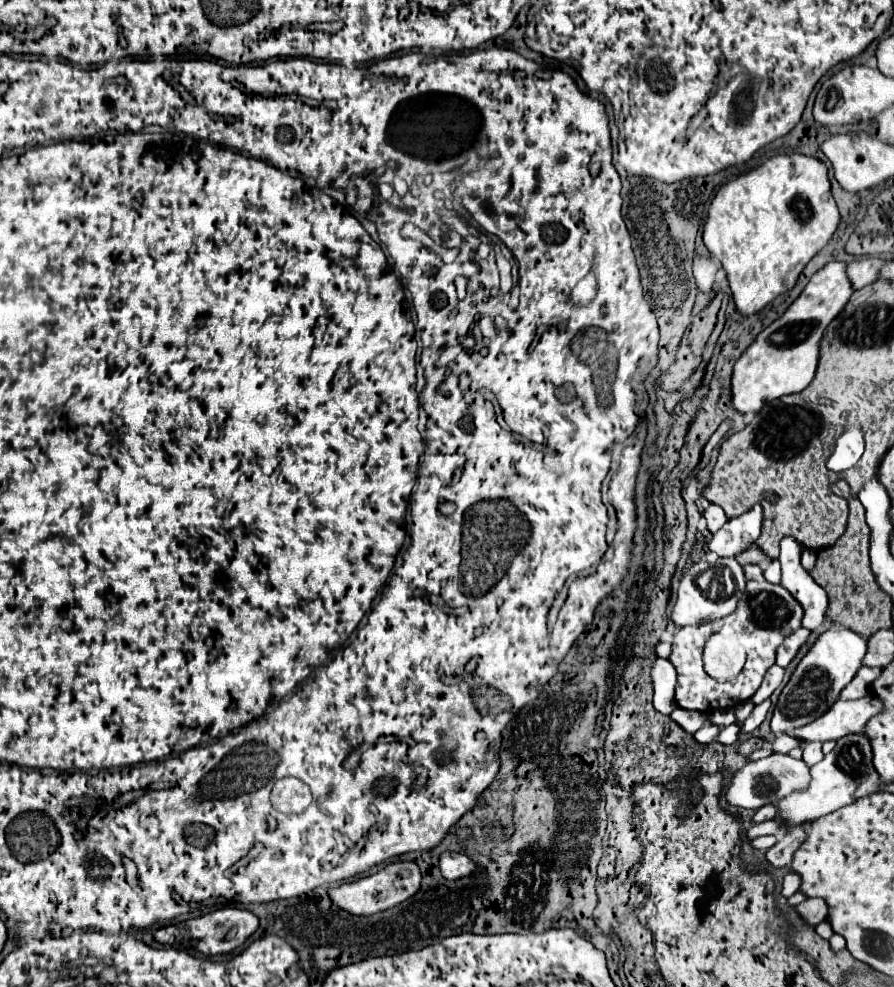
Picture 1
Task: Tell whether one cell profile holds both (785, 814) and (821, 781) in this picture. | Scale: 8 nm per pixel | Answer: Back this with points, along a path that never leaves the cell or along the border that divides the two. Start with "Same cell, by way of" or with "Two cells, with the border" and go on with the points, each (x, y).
Same cell, by way of (809, 804)

